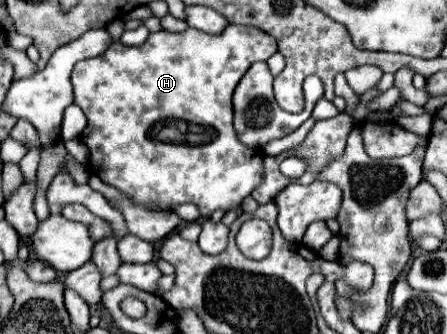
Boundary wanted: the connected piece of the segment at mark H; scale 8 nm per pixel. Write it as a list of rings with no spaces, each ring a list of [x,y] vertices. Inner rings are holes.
[[[115,20],[108,25],[113,42],[102,55],[80,61],[72,71],[74,103],[82,107],[88,119],[82,139],[94,161],[94,165],[90,165],[92,173],[150,209],[172,211],[176,205],[190,201],[200,209],[204,219],[210,219],[210,215],[218,209],[224,213],[240,209],[242,201],[262,183],[264,151],[240,143],[232,125],[232,93],[252,63],[266,61],[276,53],[276,41],[256,27],[228,25],[220,35],[208,35],[192,27],[182,33],[158,31],[150,33],[146,43],[140,47],[126,47],[119,41],[124,22]],[[168,119],[202,125],[200,143],[156,141],[156,133],[152,133],[152,129],[158,121]]]

